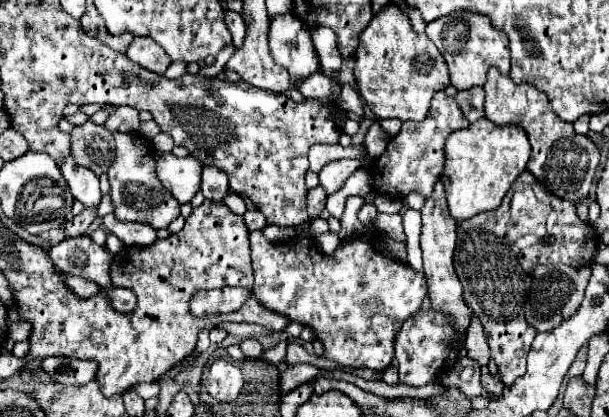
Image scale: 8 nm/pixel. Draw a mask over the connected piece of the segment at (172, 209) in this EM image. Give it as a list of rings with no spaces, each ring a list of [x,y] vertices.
[[[114,131],[114,143],[116,143],[116,159],[106,173],[110,181],[114,215],[120,221],[138,221],[154,229],[166,229],[180,215],[180,203],[174,201],[174,197],[170,197],[170,193],[166,193],[164,185],[158,181],[154,161],[156,149],[152,141],[148,141],[140,133]]]

